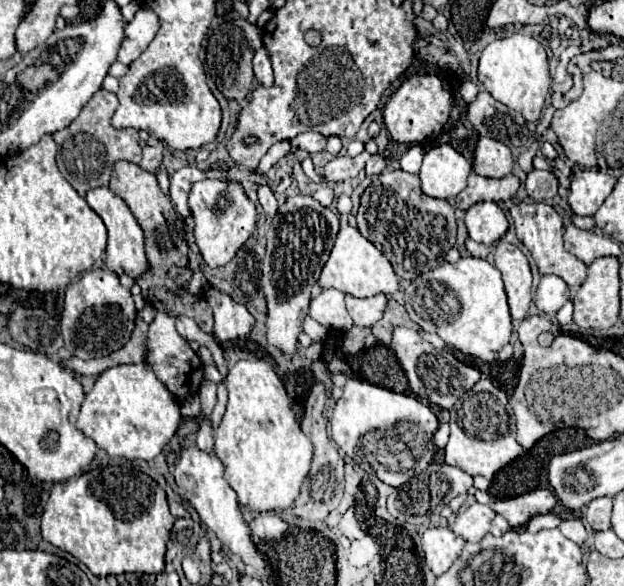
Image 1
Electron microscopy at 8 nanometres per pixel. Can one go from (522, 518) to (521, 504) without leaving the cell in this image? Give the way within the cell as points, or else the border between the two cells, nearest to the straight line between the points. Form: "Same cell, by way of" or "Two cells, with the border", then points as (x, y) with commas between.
Same cell, by way of (516, 512)

